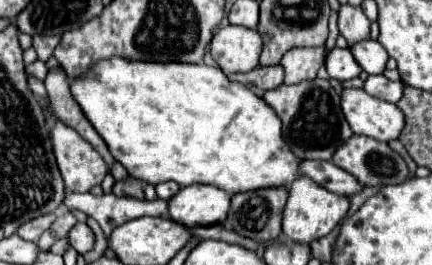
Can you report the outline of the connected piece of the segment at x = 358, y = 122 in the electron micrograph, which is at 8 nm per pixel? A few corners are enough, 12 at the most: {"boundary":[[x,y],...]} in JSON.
{"boundary":[[344,88],[342,112],[354,134],[396,140],[404,114],[362,88]]}

